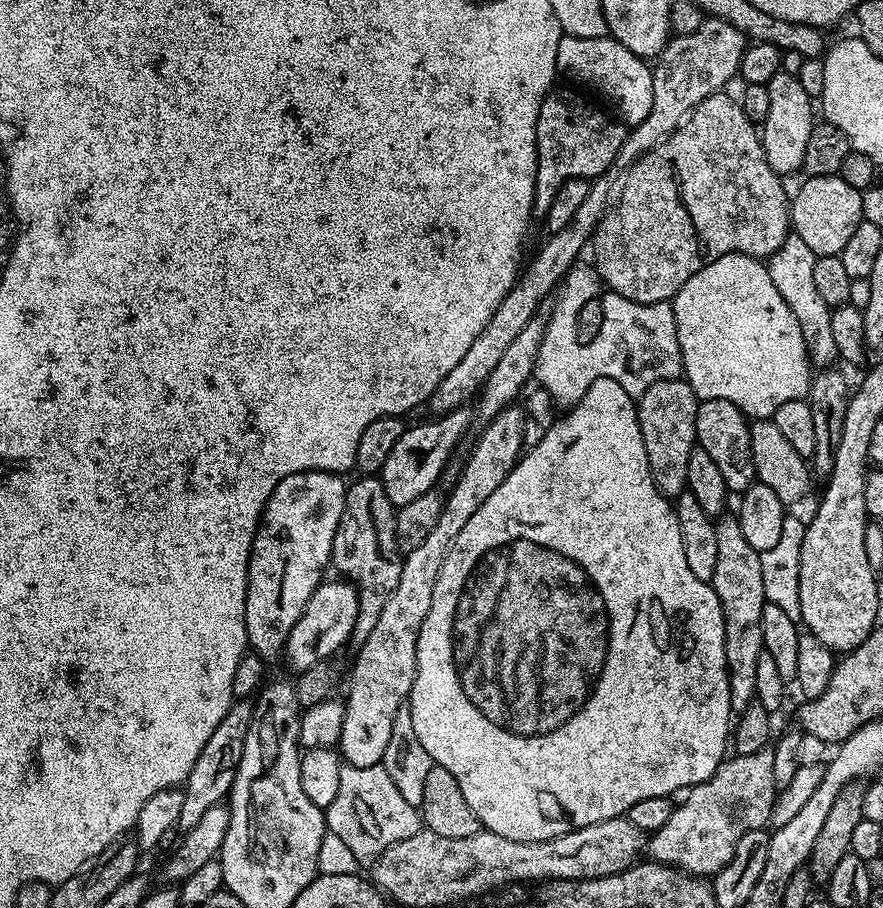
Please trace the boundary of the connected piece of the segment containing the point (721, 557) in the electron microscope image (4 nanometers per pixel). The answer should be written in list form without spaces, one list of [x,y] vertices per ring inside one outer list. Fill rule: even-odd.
[[[725,514],[715,521],[718,538],[718,562],[714,562],[712,589],[718,594],[718,602],[724,615],[724,641],[726,642],[726,670],[730,682],[730,706],[733,713],[746,710],[756,698],[758,654],[764,650],[762,638],[762,610],[765,606],[762,590],[762,562],[760,553],[746,542],[742,526],[735,515]]]

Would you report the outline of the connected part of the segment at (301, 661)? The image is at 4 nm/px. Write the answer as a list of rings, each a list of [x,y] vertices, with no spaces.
[[[335,579],[323,581],[316,587],[310,602],[306,602],[306,610],[302,610],[302,618],[298,618],[294,630],[290,630],[282,656],[288,659],[293,673],[299,674],[319,663],[331,661],[332,655],[351,641],[354,622],[358,620],[358,594],[351,581]]]

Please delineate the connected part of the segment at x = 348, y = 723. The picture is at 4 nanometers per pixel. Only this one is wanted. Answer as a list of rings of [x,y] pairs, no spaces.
[[[519,407],[503,408],[493,420],[487,421],[456,480],[456,485],[444,498],[444,509],[438,522],[426,534],[426,538],[414,550],[403,557],[402,578],[394,586],[394,594],[386,602],[370,638],[359,645],[356,661],[352,664],[352,677],[348,680],[348,697],[343,697],[344,717],[338,751],[344,764],[374,766],[381,763],[390,742],[390,729],[394,726],[394,714],[405,707],[411,697],[416,677],[418,634],[426,614],[430,614],[430,602],[434,602],[434,582],[442,570],[446,554],[454,546],[462,526],[474,518],[478,506],[506,482],[506,474],[514,470],[524,448],[522,422],[524,413]]]

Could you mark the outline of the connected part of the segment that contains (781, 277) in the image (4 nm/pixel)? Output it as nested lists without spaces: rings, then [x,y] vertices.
[[[789,234],[782,242],[780,249],[772,256],[767,257],[766,263],[774,286],[778,286],[778,294],[782,294],[782,298],[786,298],[786,306],[790,306],[794,318],[798,318],[798,322],[802,326],[809,361],[816,366],[828,366],[837,359],[834,337],[830,330],[832,309],[820,297],[818,289],[814,286],[814,262],[816,258],[815,252],[802,242],[802,238],[795,234]]]

